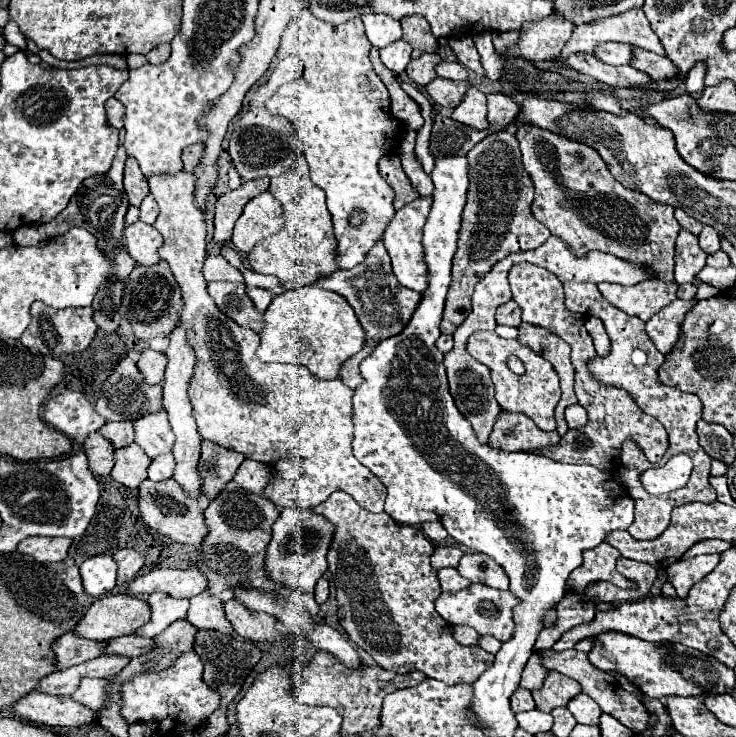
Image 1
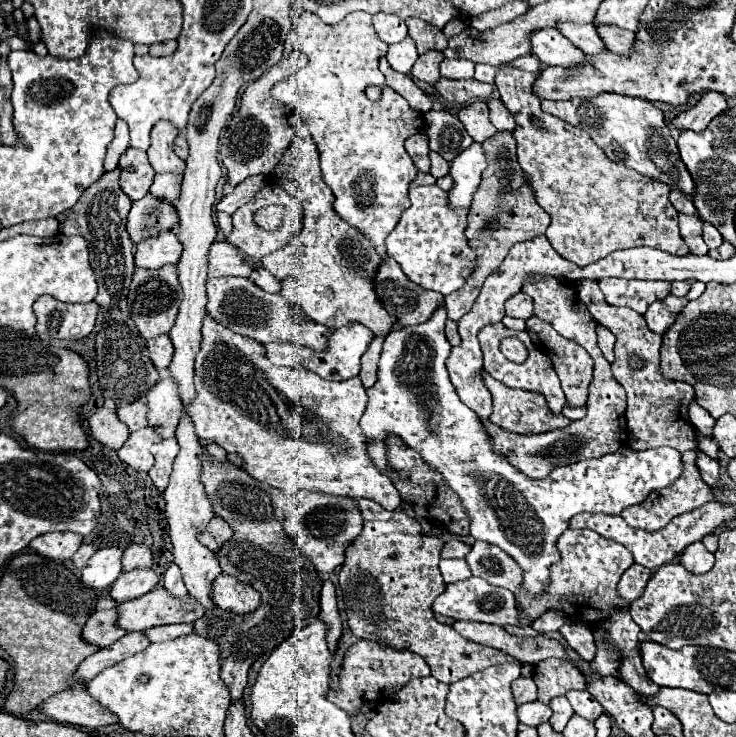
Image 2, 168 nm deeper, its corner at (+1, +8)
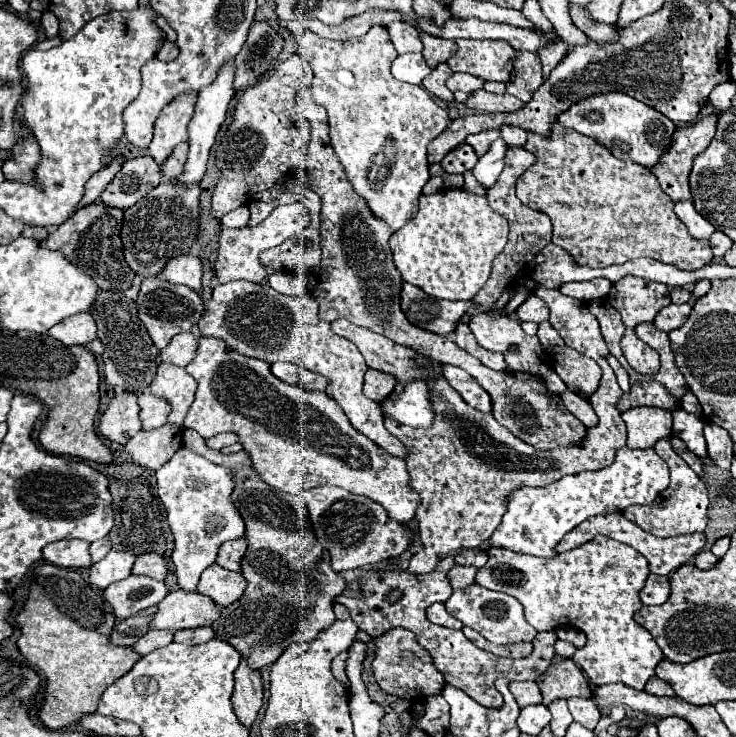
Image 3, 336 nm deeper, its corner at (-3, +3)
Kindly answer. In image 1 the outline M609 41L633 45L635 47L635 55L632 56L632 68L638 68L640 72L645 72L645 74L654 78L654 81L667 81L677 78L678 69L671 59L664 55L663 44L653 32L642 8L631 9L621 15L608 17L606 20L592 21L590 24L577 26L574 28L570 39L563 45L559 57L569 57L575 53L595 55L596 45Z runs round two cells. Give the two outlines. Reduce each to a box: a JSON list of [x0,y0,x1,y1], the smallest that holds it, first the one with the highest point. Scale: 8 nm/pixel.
[[559,8,665,57],[632,47,678,81]]

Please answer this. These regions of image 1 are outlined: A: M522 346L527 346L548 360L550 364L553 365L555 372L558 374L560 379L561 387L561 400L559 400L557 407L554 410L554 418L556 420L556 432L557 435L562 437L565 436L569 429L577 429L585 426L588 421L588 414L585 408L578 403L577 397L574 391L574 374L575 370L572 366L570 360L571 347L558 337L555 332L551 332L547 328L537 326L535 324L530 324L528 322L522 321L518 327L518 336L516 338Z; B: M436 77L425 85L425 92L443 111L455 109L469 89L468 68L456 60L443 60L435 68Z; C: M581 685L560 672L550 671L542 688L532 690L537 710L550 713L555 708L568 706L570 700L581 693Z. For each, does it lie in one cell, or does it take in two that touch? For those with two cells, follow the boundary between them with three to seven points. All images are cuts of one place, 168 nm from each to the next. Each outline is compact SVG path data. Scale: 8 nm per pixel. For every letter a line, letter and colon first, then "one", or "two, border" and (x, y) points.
A: two, border (577, 403), (572, 403), (563, 413), (564, 420), (569, 428)
B: two, border (436, 77), (452, 79), (467, 80)
C: one

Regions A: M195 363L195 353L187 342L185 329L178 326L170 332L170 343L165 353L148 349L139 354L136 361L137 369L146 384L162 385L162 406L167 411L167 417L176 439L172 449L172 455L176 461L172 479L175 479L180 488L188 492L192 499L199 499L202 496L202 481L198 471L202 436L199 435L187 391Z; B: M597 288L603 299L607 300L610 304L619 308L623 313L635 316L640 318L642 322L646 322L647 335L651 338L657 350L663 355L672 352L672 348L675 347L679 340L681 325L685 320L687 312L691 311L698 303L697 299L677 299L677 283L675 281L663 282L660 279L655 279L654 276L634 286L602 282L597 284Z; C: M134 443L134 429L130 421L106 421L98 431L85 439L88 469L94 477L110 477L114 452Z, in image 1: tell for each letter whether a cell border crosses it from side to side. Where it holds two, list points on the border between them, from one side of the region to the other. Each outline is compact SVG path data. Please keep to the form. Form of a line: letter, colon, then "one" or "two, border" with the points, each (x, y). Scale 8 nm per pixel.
A: two, border (165, 353), (167, 361), (164, 367), (162, 385)
B: two, border (676, 299), (661, 307), (646, 323)
C: two, border (98, 430), (107, 439), (116, 449)

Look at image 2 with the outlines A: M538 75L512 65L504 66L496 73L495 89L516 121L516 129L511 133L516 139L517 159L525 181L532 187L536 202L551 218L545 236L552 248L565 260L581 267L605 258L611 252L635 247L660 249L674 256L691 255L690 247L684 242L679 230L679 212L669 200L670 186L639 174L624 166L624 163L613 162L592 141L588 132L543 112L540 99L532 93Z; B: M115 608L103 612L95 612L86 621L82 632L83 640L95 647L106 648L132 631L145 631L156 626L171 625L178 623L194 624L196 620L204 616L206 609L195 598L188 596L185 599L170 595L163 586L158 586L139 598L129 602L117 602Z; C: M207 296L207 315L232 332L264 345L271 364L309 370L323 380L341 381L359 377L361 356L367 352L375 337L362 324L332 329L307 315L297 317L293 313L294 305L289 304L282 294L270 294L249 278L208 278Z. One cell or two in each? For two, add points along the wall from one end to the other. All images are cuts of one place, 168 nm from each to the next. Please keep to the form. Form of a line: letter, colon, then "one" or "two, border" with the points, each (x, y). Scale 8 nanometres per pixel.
A: one
B: two, border (116, 607), (116, 623), (127, 632)
C: two, border (334, 329), (327, 338), (327, 348), (323, 350), (286, 342), (268, 342), (264, 345)

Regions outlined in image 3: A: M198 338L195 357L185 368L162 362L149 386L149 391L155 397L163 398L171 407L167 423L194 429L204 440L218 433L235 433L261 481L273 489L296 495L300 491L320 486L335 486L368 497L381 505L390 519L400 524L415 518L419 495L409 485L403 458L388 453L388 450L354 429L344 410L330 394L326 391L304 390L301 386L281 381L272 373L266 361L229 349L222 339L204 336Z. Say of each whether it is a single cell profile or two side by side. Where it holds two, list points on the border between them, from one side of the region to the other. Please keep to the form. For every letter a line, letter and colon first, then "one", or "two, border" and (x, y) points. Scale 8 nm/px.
A: two, border (185, 368), (196, 381), (196, 390), (183, 418), (184, 426)

